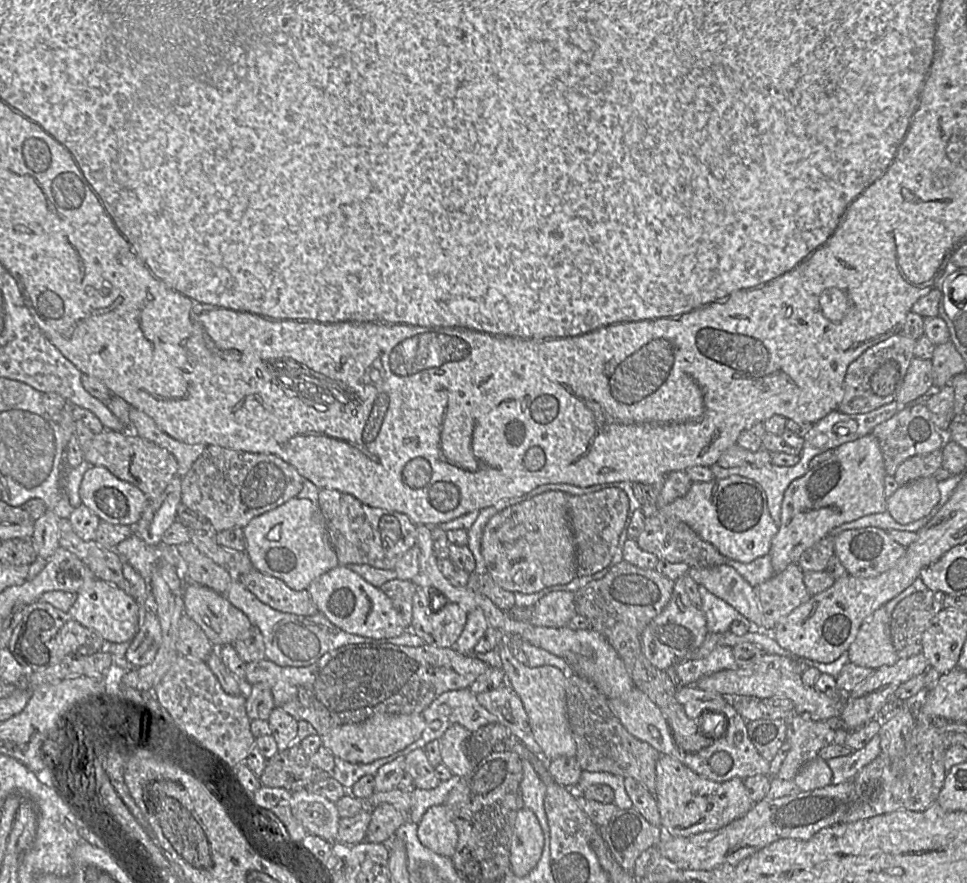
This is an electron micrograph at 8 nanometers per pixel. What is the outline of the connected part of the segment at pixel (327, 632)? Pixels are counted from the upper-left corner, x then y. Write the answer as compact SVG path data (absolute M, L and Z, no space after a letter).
M234 578L227 599L244 612L251 624L260 629L265 646L265 658L279 666L308 666L324 654L339 647L354 643L374 643L375 639L348 633L332 624L322 613L300 616L273 609L260 601L252 592Z

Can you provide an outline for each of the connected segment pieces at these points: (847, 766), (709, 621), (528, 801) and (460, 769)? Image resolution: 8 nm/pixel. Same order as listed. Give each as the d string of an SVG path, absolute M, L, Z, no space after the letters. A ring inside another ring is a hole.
M876 734L863 748L848 756L833 757L826 760L832 770L832 784L840 784L853 778L867 764L881 753L880 736Z
M699 585L698 591L701 597L700 608L706 620L707 632L728 632L733 621L739 621L739 623L750 627L750 622L735 608L710 593L705 587Z
M522 759L523 778L520 783L520 797L523 807L532 811L538 818L543 832L548 831L544 810L546 786L536 773L533 765L526 759Z
M454 724L439 738L441 762L453 775L465 777L474 765L466 753L466 743L472 732L460 724Z

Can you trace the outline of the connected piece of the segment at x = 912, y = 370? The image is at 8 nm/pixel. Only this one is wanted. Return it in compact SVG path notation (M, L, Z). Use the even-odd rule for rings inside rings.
M914 357L895 401L905 406L918 397L933 391L934 388L932 360Z

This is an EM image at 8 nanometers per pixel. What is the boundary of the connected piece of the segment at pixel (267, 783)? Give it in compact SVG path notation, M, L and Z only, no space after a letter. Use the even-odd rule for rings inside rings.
M299 743L291 744L267 759L259 779L262 786L293 792L328 777L331 777L330 773L312 764Z

